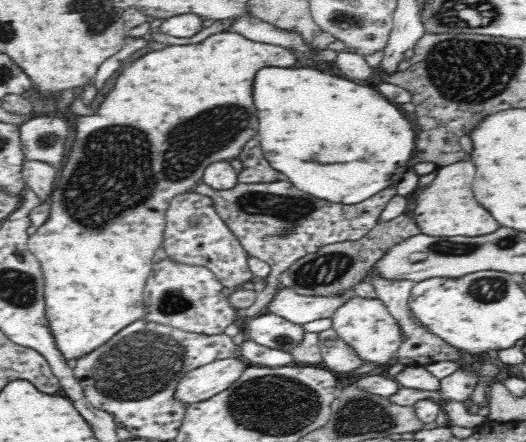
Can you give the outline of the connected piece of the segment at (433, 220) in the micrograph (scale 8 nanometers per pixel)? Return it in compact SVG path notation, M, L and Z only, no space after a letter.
M457 162L437 170L435 180L417 196L417 208L413 218L421 233L432 237L479 236L491 234L501 228L501 224L497 224L497 220L481 204L477 204L471 190L473 180L475 180L473 162Z

